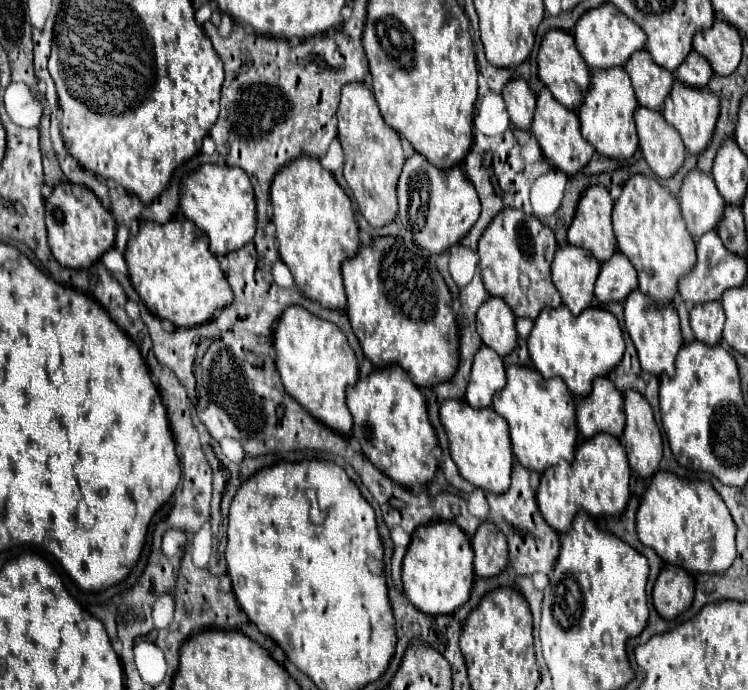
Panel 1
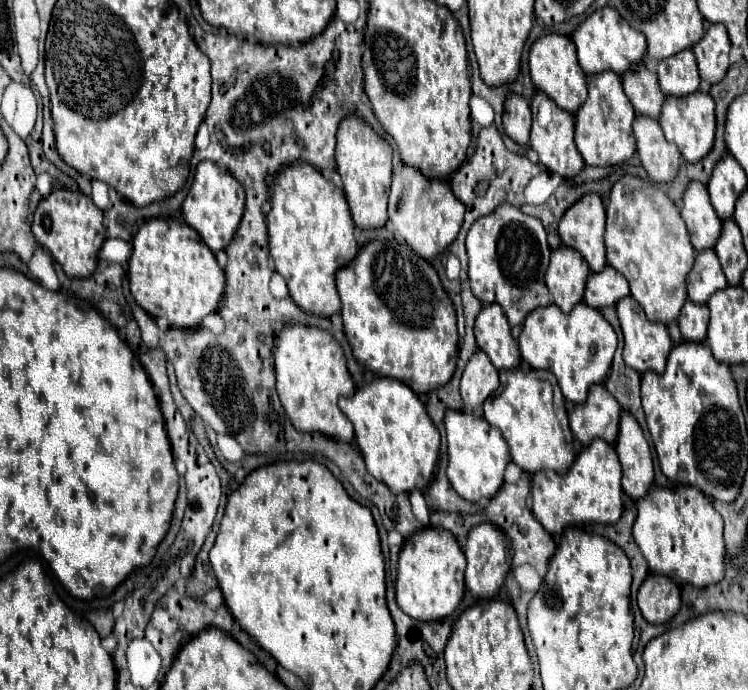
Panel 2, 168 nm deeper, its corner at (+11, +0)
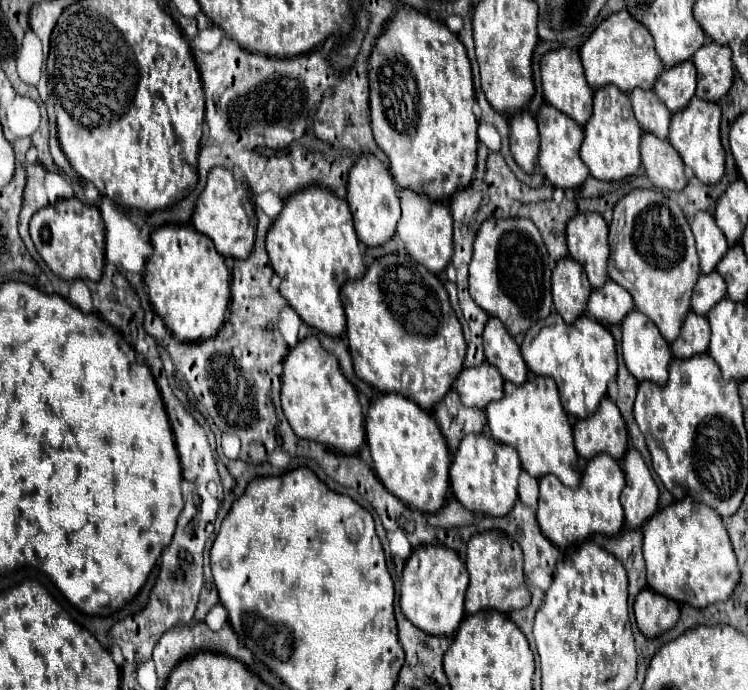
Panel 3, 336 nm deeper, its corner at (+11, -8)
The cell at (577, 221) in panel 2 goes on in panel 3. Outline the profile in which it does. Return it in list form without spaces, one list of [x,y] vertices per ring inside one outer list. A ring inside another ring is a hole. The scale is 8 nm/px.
[[[585,212],[569,220],[567,224],[567,246],[571,258],[581,262],[593,288],[601,288],[607,280],[607,242],[609,226],[601,214]]]

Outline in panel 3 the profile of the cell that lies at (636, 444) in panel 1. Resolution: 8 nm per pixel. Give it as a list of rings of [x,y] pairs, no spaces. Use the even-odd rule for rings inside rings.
[[[633,448],[625,454],[625,478],[627,484],[621,492],[621,504],[625,508],[625,526],[629,530],[639,530],[643,522],[657,512],[659,492],[645,460]]]

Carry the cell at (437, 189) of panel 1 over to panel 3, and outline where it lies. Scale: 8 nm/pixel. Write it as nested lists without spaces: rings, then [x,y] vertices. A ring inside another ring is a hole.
[[[401,190],[399,198],[403,216],[397,224],[397,234],[403,238],[409,256],[429,268],[429,272],[441,272],[453,256],[453,218],[449,216],[449,206],[409,190]]]

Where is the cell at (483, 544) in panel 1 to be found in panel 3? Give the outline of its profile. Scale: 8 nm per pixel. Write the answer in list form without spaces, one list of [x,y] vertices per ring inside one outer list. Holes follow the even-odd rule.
[[[489,530],[475,534],[467,542],[467,572],[469,572],[469,588],[465,600],[465,612],[475,614],[479,610],[497,610],[497,612],[511,612],[527,608],[531,602],[531,594],[525,584],[523,574],[523,554],[515,540],[509,540],[505,532]]]

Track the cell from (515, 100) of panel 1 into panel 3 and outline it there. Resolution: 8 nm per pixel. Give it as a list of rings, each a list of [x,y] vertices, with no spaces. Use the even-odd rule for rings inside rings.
[[[521,112],[511,118],[511,154],[515,162],[527,172],[533,174],[537,166],[537,148],[539,148],[539,132],[537,122],[527,112]]]

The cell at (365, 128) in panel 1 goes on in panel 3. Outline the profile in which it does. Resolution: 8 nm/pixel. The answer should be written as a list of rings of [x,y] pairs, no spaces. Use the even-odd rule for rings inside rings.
[[[361,156],[355,162],[355,168],[349,170],[349,180],[347,180],[347,204],[353,214],[355,222],[355,232],[357,238],[365,246],[381,246],[391,240],[395,234],[397,222],[401,218],[401,208],[399,208],[399,196],[395,182],[383,162],[379,162],[375,156]]]

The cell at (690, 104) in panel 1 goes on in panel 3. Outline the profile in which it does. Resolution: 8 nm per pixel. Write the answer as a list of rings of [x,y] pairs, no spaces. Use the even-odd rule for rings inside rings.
[[[693,96],[693,100],[685,110],[673,114],[671,118],[669,142],[679,152],[685,166],[689,166],[703,184],[717,184],[725,172],[725,148],[721,144],[719,128],[721,128],[721,108],[715,102],[705,102],[697,96]]]

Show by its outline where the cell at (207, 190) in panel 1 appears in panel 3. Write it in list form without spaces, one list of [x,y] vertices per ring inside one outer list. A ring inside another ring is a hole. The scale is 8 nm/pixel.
[[[213,168],[207,176],[205,190],[201,192],[195,212],[193,212],[193,226],[195,230],[209,236],[215,244],[215,248],[223,256],[231,258],[245,258],[253,250],[255,244],[255,230],[257,230],[257,216],[255,216],[255,204],[251,194],[235,182],[235,176],[227,168]]]

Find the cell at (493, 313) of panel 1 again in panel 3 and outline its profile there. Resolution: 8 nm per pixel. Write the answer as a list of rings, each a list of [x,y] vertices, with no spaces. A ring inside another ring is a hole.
[[[489,318],[489,324],[483,332],[483,342],[487,362],[501,372],[503,380],[509,380],[513,384],[523,384],[527,380],[527,364],[519,352],[517,342],[505,330],[501,320]]]

